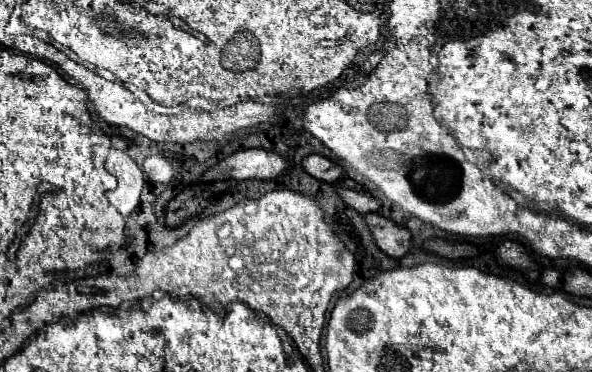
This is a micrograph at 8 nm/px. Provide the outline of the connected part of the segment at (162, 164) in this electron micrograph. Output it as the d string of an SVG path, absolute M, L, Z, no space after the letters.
M149 155L141 169L147 173L147 177L155 183L169 183L173 179L173 167L171 161L165 155Z

